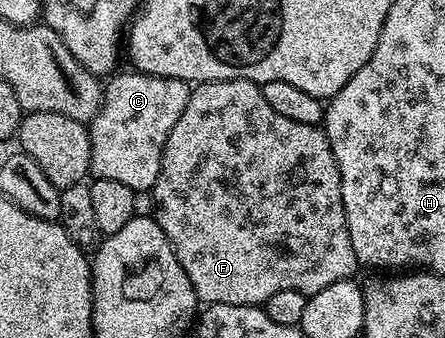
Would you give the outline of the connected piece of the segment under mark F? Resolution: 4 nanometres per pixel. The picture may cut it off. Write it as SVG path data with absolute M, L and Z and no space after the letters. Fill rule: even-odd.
M240 78L239 80L203 82L190 89L187 108L183 108L183 116L175 120L175 128L171 128L171 136L167 136L159 176L155 180L151 193L153 196L152 217L159 224L159 228L163 228L163 236L167 236L183 272L187 272L187 280L191 280L191 288L195 288L198 299L210 306L215 304L261 306L267 300L271 300L275 292L283 292L286 288L303 292L308 296L315 292L323 292L327 284L353 278L356 270L359 270L355 248L351 248L351 232L347 228L347 216L343 208L343 188L339 168L324 129L321 126L299 124L295 120L287 120L287 116L275 112L275 108L271 108L271 104L263 100L260 85L251 80Z

